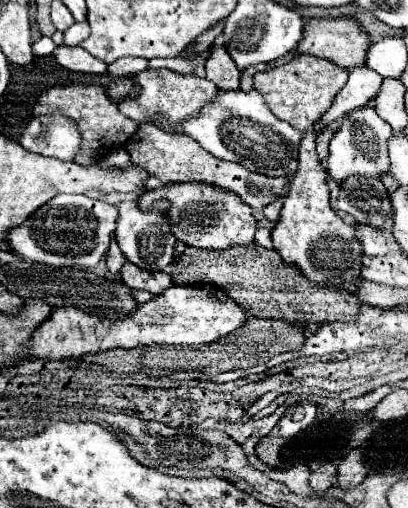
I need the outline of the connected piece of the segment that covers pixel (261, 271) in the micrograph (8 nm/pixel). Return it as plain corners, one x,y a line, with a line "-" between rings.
257,243
245,247
229,247
225,251
205,251
185,247
173,263
171,279
175,285
209,283
221,287
241,307
253,311
261,319
289,319
289,323
331,323
353,321
361,309
361,301
341,287
311,283
301,275
297,265
287,265
275,249
265,249

